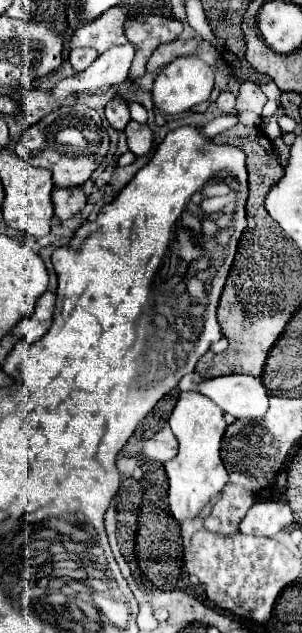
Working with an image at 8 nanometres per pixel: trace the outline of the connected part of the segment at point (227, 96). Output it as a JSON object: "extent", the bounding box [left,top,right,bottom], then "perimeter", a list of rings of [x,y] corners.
{"extent":[216,92,234,114],"perimeter":[[[220,92],[220,96],[216,98],[216,104],[218,104],[218,108],[224,112],[224,114],[228,114],[228,112],[232,112],[234,110],[234,94],[232,92]]]}

